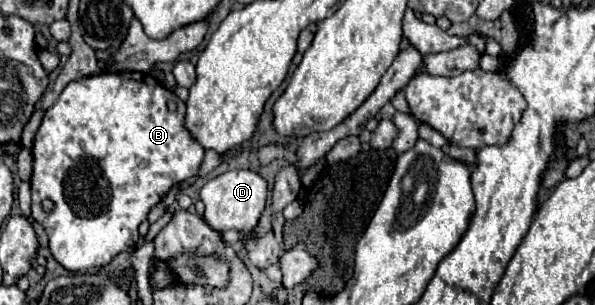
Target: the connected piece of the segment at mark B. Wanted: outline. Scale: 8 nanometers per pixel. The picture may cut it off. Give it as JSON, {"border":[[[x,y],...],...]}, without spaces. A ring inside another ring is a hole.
{"border":[[[102,72],[96,76],[74,80],[62,90],[56,104],[46,110],[44,120],[38,128],[38,134],[34,138],[34,146],[32,146],[32,154],[34,154],[34,172],[32,172],[32,180],[30,180],[30,184],[32,184],[32,216],[38,224],[44,226],[48,240],[50,240],[50,250],[52,250],[52,254],[60,266],[64,266],[70,272],[84,272],[90,268],[106,266],[120,252],[134,248],[140,240],[138,226],[146,220],[150,208],[154,204],[158,204],[174,184],[180,184],[180,182],[184,182],[196,174],[196,170],[204,158],[204,150],[200,148],[200,144],[196,144],[196,140],[192,140],[192,136],[188,136],[188,130],[184,130],[184,110],[186,110],[186,106],[176,94],[166,90],[154,76],[144,74],[144,72],[110,72],[110,74]],[[168,100],[174,100],[178,104],[176,112],[168,110],[168,106],[166,106]],[[76,172],[80,174],[82,184],[76,184]],[[46,198],[54,202],[54,208],[50,212],[46,212],[42,208],[42,200],[46,200]]]}

